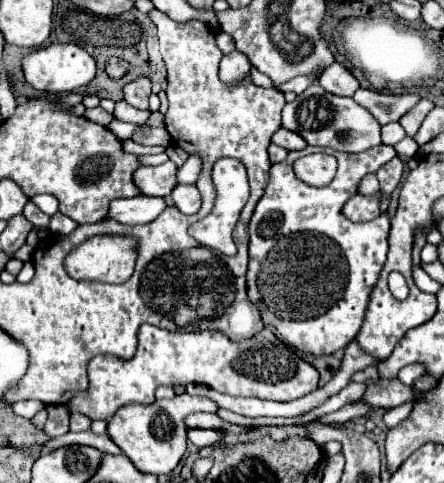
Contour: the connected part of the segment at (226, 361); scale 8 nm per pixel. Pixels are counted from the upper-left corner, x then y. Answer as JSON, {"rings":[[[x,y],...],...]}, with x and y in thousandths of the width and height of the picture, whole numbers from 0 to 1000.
{"rings":[[[320,673],[302,743],[275,747],[252,735],[221,735],[198,752],[198,785],[198,805],[158,826],[153,851],[185,851],[203,867],[248,867],[275,839],[342,834],[356,797],[446,793],[514,818],[644,832],[712,810],[721,776],[703,752],[676,743],[608,685],[550,706],[518,706],[500,685],[410,689]]]}

